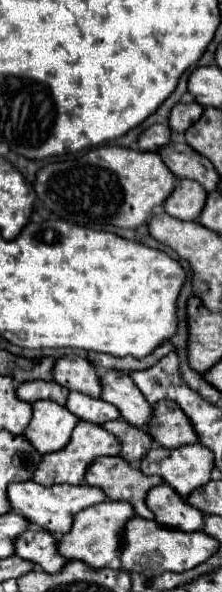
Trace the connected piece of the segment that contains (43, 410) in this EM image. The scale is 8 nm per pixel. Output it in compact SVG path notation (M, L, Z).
M36 401L32 405L32 421L24 429L24 437L38 453L54 453L68 445L72 429L80 419L54 401Z

